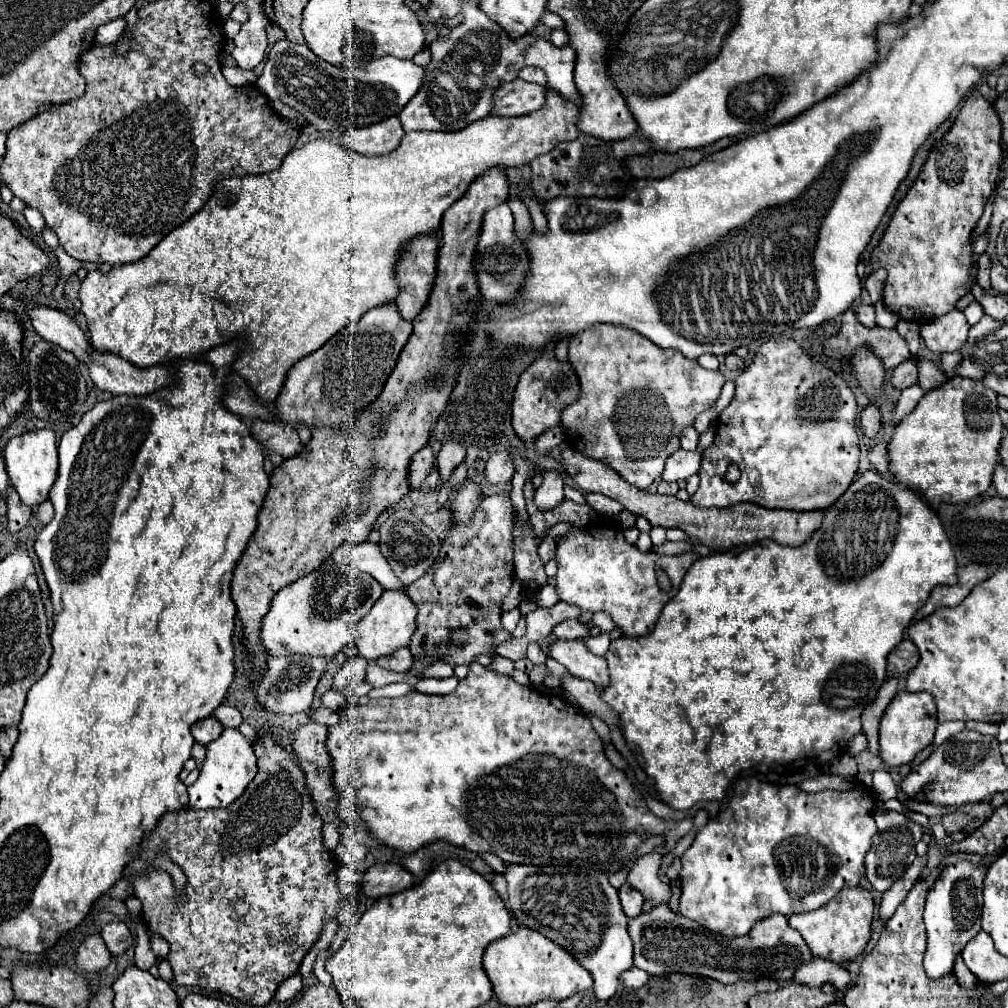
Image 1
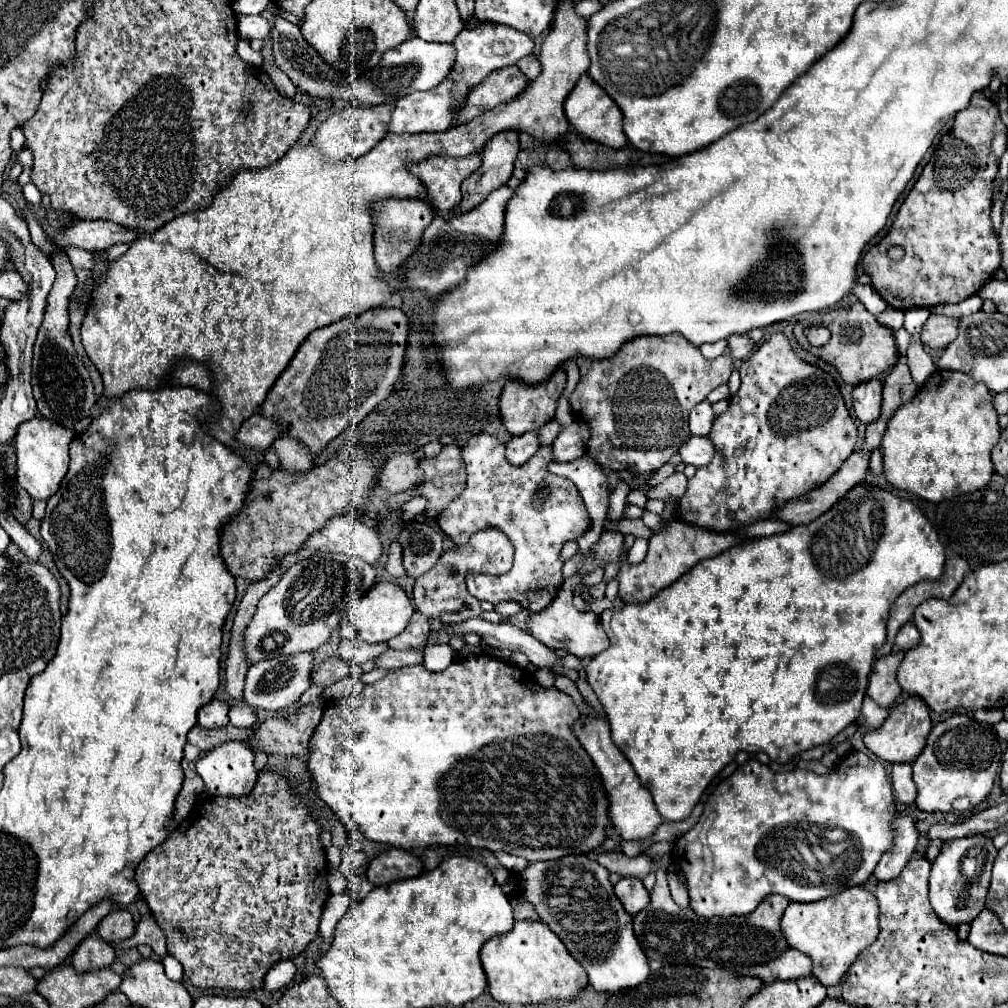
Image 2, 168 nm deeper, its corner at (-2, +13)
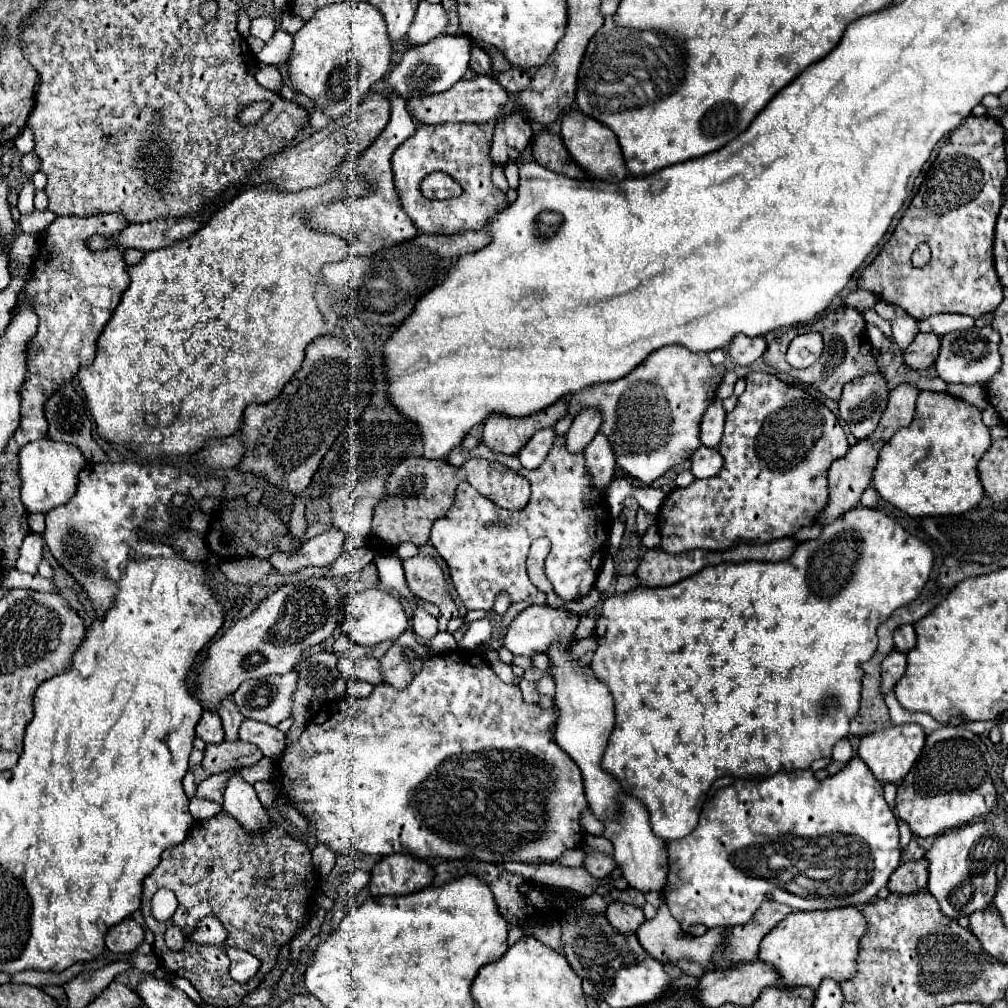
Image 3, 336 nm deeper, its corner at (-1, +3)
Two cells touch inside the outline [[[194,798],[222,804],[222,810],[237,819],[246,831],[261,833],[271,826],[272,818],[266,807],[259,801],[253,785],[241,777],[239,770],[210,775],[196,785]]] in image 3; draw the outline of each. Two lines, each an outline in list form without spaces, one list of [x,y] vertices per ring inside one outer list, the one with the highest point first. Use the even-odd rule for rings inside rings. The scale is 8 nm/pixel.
[[[232,770],[229,776],[224,788],[222,810],[237,819],[246,831],[261,833],[271,826],[272,818],[266,807],[259,801],[253,785],[241,777],[239,770]]]
[[[232,771],[210,775],[208,779],[206,778],[199,785],[196,785],[194,798],[203,798],[222,804],[222,801],[224,801],[224,788],[231,774]]]

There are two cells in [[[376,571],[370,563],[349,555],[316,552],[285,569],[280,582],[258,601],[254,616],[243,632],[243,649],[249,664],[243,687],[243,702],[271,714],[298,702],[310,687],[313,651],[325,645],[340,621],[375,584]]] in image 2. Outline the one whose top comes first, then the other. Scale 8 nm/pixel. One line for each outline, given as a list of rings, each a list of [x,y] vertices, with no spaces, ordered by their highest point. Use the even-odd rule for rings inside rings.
[[[316,552],[285,569],[280,582],[258,601],[254,616],[243,632],[243,649],[249,665],[276,656],[313,652],[325,645],[340,621],[375,584],[376,571],[370,563],[349,555]]]
[[[313,652],[276,656],[249,665],[243,687],[243,702],[271,714],[298,702],[302,693],[310,687],[313,668]]]

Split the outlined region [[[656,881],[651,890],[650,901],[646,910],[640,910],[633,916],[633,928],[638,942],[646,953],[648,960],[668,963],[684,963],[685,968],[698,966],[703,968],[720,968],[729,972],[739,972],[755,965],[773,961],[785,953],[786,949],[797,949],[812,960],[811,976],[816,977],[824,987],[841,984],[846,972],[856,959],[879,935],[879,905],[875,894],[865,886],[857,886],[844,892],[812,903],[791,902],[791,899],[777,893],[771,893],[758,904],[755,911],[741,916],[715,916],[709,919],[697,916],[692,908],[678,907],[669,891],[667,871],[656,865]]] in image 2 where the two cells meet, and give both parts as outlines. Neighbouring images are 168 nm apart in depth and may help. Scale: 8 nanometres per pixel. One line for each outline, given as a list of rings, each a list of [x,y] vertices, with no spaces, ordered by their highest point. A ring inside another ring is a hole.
[[[656,865],[654,873],[656,885],[649,893],[648,906],[633,916],[634,933],[648,960],[661,961],[665,966],[668,963],[684,963],[685,968],[720,968],[735,973],[773,961],[789,949],[787,938],[780,929],[784,910],[791,902],[785,895],[771,893],[748,915],[706,919],[697,916],[689,906],[687,909],[678,907],[670,894],[665,868]]]
[[[865,886],[812,903],[790,902],[780,921],[788,946],[812,960],[811,976],[824,987],[841,984],[856,959],[879,935],[879,905],[875,894]]]

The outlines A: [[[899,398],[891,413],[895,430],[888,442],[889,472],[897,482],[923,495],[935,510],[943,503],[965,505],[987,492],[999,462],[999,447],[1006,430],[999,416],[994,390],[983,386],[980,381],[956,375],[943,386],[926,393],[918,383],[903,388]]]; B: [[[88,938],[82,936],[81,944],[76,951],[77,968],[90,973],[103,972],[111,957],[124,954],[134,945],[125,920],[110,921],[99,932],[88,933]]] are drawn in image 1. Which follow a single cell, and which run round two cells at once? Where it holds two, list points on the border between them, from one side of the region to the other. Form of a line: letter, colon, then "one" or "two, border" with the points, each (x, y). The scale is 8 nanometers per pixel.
A: two, border (925, 393), (917, 401), (913, 409), (895, 427)
B: two, border (99, 932), (105, 946), (113, 956)

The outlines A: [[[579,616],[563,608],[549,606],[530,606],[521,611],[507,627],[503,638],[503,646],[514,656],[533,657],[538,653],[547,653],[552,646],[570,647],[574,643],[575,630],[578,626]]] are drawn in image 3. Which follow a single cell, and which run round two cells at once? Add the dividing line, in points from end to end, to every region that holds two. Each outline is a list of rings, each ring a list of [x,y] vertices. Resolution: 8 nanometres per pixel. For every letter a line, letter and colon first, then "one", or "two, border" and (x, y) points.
A: one

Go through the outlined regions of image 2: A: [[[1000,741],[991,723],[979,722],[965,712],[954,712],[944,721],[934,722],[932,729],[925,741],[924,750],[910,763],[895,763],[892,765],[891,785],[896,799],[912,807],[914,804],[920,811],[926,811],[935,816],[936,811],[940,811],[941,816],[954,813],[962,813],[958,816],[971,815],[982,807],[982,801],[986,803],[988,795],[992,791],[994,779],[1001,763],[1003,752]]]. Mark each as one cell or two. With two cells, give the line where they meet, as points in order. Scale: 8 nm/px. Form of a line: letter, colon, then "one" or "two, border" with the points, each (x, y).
A: two, border (912, 764), (911, 779), (916, 787), (915, 803)

